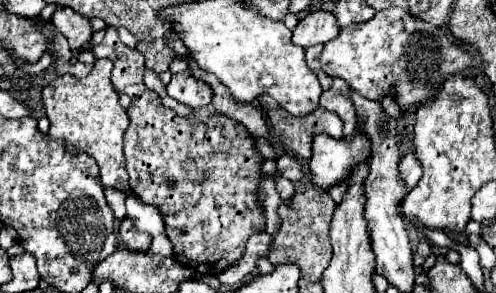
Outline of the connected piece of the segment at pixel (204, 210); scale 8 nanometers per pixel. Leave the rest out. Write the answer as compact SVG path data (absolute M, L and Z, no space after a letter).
M106 27L102 43L96 45L92 53L96 59L110 59L114 63L112 85L118 93L126 93L132 99L132 105L128 107L130 125L124 133L124 157L132 193L140 201L160 209L166 235L174 245L176 261L204 275L222 273L226 267L242 259L248 237L256 231L262 231L266 223L264 209L256 199L256 189L262 179L262 155L256 151L250 133L244 129L244 125L216 113L214 105L206 105L204 109L194 111L190 117L178 117L172 109L164 107L158 93L150 91L142 81L144 55L138 49L124 45L118 39L114 27Z

